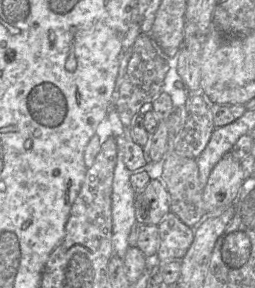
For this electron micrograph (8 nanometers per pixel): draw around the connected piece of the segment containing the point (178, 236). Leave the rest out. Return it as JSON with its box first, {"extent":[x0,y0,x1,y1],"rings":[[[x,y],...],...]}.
{"extent":[157,212,194,262],"rings":[[[169,212],[157,225],[160,244],[157,257],[162,262],[180,260],[194,239],[194,228],[184,224],[177,215]]]}

